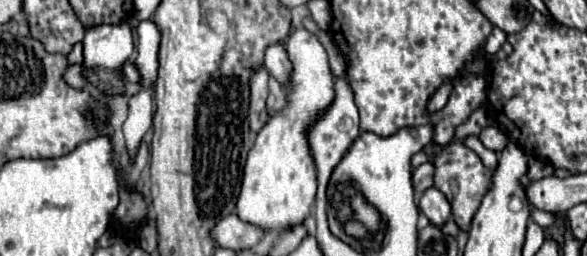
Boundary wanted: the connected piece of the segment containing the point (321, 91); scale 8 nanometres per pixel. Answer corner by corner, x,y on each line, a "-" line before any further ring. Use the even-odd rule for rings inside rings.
304,28
294,30
286,40
286,52
294,64
286,108
280,114
272,114
270,122
258,132
244,166
242,190
236,204
238,218
264,232
288,230
310,216
310,206
316,196
316,168
310,156
306,130
334,100
334,74
318,36

